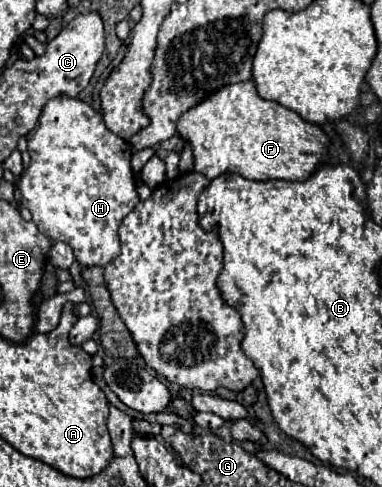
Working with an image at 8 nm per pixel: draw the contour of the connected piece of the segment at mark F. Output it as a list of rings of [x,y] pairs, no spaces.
[[[252,79],[210,93],[196,107],[184,111],[176,127],[178,137],[192,149],[194,171],[208,179],[222,173],[238,173],[256,181],[304,181],[314,173],[328,145],[328,137],[318,125],[304,121],[276,101],[262,99]]]

